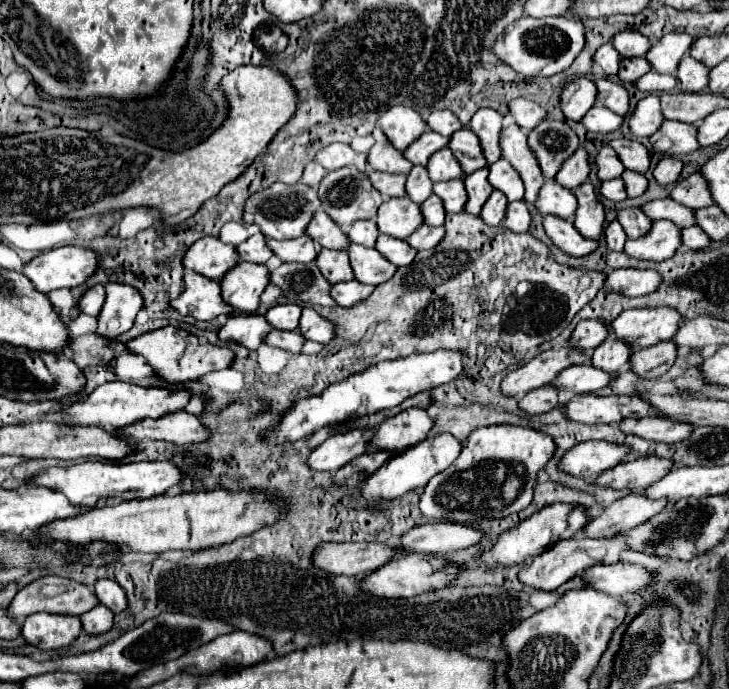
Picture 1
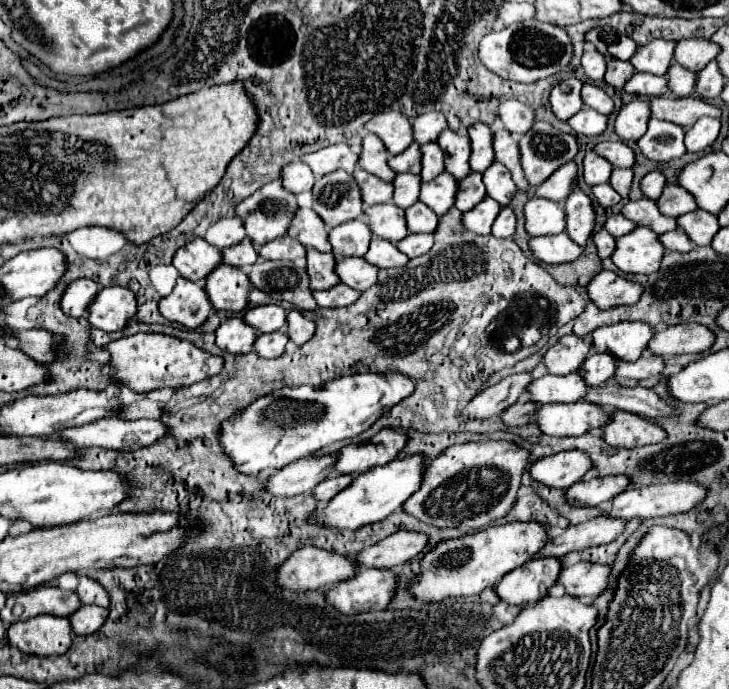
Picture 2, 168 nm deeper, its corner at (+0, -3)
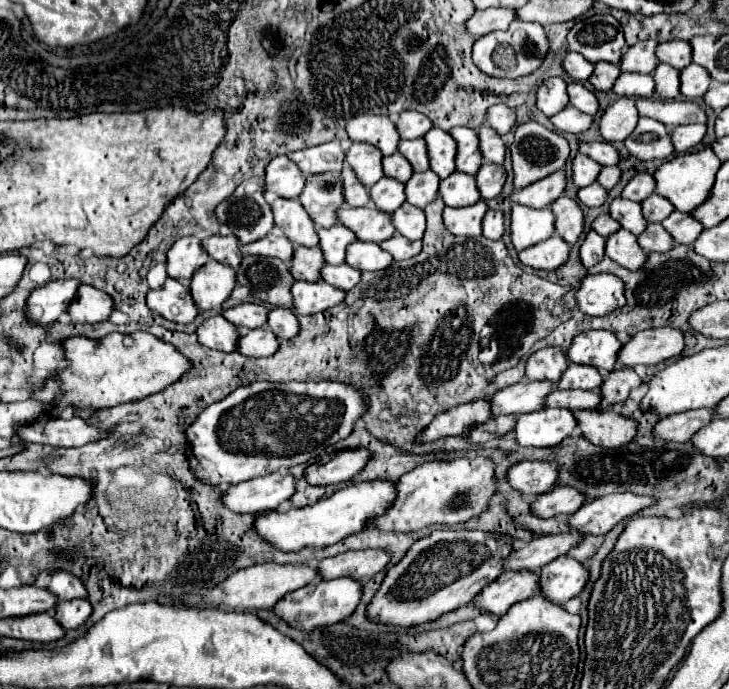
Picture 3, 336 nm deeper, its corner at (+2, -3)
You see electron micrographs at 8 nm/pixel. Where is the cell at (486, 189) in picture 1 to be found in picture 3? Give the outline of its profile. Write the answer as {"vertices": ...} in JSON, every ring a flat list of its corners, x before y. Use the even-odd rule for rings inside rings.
{"vertices":[[453,172,449,178,441,180,439,194,441,194,443,202,451,208,471,206,477,200,481,200,475,176,469,176,469,174,463,174,463,172]]}

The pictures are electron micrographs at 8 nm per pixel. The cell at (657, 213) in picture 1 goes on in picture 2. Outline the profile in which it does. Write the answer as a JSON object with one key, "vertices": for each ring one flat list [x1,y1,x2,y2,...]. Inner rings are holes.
{"vertices":[[641,198,641,200,635,200,635,202,627,202,621,210,621,214,625,218,629,218,631,222,635,222,637,226,645,226,657,234,663,234,663,232,669,232,673,228,677,228,677,222,675,218,667,218,659,212,657,204,653,200,647,200,647,198]]}

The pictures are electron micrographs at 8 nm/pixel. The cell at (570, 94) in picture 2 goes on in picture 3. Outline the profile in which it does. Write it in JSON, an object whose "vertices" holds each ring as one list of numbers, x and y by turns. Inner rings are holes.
{"vertices":[[547,78,537,90,537,108,545,116,555,116,569,104,567,82,563,78]]}

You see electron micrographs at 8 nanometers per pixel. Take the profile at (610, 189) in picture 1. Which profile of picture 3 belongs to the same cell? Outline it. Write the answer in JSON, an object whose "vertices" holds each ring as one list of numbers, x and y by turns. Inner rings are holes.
{"vertices":[[593,182,591,186,581,188,577,196,585,206,601,206,607,200,607,192,605,192,605,188,601,188,599,182]]}

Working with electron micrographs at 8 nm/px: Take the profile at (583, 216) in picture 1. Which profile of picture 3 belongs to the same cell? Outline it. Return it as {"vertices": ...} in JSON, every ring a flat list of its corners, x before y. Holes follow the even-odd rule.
{"vertices":[[561,196,559,200,555,200,551,204,551,210,555,214,555,230,557,234,569,244,573,246,581,232,583,232,583,210,579,208,577,200,571,200,569,196]]}

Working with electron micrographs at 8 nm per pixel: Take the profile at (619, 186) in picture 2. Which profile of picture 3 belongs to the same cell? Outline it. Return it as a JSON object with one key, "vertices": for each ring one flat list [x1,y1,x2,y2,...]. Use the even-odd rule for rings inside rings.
{"vertices":[[605,166,605,168,601,170,599,178,597,178,597,182,599,182,607,192,613,190,613,188,619,184,619,180,621,180,621,168,619,168,619,166]]}

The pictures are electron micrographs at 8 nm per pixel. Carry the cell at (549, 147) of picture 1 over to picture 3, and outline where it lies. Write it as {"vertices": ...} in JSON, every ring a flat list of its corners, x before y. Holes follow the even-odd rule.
{"vertices":[[525,122,525,124,517,126,509,152,513,158,513,172,515,172,513,184,517,190,521,190,537,180,553,174,555,170,561,170,569,158,569,144,561,134,547,130,539,122]]}

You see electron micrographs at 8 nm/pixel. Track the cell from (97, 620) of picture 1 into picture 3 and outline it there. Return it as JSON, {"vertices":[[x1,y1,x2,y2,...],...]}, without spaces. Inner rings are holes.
{"vertices":[[71,600,71,602,59,602,55,608,55,620,65,630,75,630,83,626,93,612,93,606,89,600]]}

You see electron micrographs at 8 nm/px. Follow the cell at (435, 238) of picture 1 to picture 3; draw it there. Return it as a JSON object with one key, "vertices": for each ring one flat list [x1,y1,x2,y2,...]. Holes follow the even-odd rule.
{"vertices":[[397,234,397,236,389,238,387,242,381,242,381,248,387,250,395,260,403,260,403,258,417,256,421,252,423,244,421,244,421,240,411,242,411,240,407,240,407,238,403,238,403,236]]}

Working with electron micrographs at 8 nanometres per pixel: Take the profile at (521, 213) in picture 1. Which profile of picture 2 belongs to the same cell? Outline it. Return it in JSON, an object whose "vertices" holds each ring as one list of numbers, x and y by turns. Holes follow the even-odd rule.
{"vertices":[[503,208,497,216,497,220,493,222,493,236,497,238,509,238,515,232,515,214,511,208]]}

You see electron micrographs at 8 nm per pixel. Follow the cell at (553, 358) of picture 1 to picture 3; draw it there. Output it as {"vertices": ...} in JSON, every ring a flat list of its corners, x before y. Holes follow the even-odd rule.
{"vertices":[[485,398,459,404,449,408,447,412,439,414,429,428,425,428,419,436,419,440,437,440,437,438,447,438,447,436,461,436,463,432,469,432,477,424,483,424,487,418,491,418,491,402]]}

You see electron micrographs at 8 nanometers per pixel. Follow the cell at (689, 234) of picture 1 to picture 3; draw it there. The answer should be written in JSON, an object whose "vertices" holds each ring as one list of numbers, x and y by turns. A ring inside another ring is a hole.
{"vertices":[[649,224,639,236,639,244,645,248,645,252,667,252,675,246,675,240,661,224]]}

